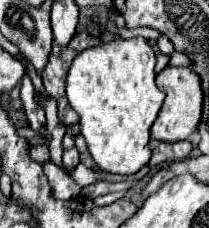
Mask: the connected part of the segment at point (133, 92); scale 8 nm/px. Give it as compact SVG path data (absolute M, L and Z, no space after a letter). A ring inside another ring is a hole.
M144 37L112 39L84 49L68 71L66 97L80 115L80 133L96 165L106 173L136 173L150 161L150 127L160 113L164 93L156 87L156 53Z

